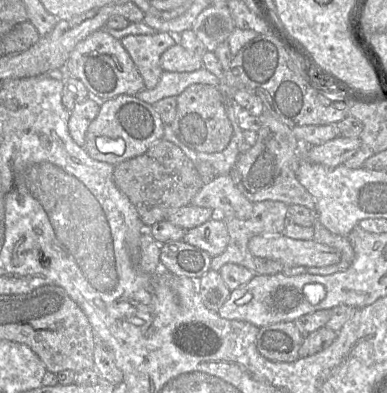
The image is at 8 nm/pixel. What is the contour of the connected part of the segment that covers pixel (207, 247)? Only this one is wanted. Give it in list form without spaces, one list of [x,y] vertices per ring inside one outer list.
[[[212,214],[205,223],[187,230],[182,241],[206,251],[211,257],[223,253],[229,242],[229,234],[223,220],[213,219],[216,216]]]

